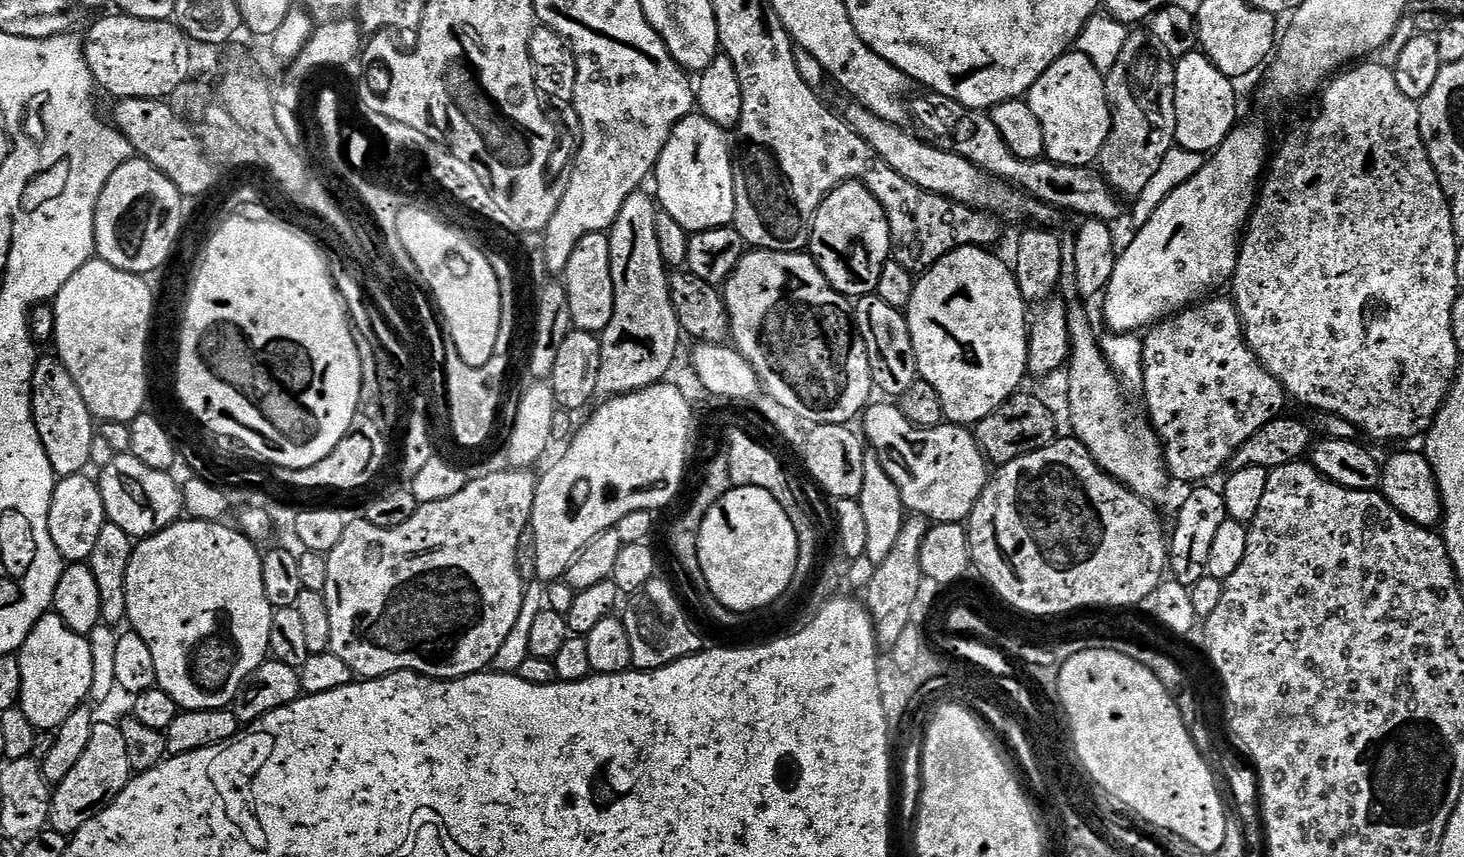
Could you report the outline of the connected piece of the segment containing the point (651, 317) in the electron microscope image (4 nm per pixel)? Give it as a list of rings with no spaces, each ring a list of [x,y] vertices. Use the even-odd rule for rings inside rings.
[[[632,230],[624,232],[611,233],[608,245],[610,246],[610,270],[612,271],[612,285],[614,286],[614,294],[612,295],[612,317],[610,322],[604,327],[604,331],[599,333],[598,336],[598,363],[596,366],[596,392],[599,395],[604,395],[604,398],[615,398],[617,396],[626,396],[630,392],[637,392],[643,388],[649,388],[652,384],[661,383],[665,379],[664,376],[668,371],[671,373],[672,368],[672,358],[676,350],[676,343],[679,342],[680,336],[682,337],[682,329],[680,326],[680,320],[676,317],[676,311],[673,301],[670,296],[664,294],[663,292],[640,292],[640,284],[632,284],[632,276],[628,276],[630,258],[633,257],[635,250],[635,234]]]

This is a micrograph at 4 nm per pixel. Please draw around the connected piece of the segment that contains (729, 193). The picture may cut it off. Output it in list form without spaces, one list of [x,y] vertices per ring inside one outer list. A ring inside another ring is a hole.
[[[693,114],[679,120],[662,150],[654,169],[656,196],[663,215],[674,218],[678,226],[691,234],[715,228],[727,228],[736,219],[733,153],[728,153],[725,129],[705,116]]]

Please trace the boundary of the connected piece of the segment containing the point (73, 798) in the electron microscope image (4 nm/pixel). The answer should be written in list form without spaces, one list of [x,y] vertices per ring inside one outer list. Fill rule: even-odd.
[[[93,723],[90,740],[86,742],[86,748],[82,750],[82,756],[75,763],[74,770],[70,770],[70,774],[66,774],[66,778],[62,778],[62,782],[51,789],[47,827],[65,838],[72,837],[82,826],[86,826],[86,822],[90,822],[103,808],[108,807],[114,798],[118,798],[129,779],[130,769],[126,762],[125,743],[122,742],[119,727],[115,723]]]

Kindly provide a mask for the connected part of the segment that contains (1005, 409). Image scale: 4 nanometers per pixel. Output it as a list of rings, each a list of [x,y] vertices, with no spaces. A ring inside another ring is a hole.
[[[1017,394],[998,410],[982,418],[974,426],[976,445],[984,453],[984,459],[993,465],[1009,464],[1014,458],[1022,458],[1034,450],[1042,450],[1056,443],[1056,416],[1036,396]]]

